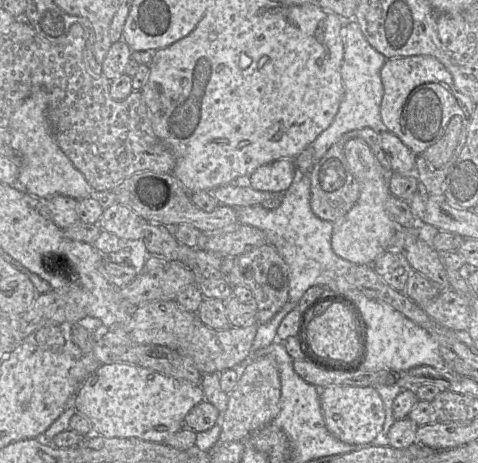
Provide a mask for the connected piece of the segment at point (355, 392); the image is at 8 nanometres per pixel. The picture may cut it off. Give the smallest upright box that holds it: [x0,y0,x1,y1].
[319,386,385,446]

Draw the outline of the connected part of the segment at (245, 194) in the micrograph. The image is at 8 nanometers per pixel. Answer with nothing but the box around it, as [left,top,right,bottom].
[211,179,283,207]

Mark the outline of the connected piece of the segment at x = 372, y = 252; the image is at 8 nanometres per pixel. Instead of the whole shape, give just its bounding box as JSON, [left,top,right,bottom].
[331,138,397,265]

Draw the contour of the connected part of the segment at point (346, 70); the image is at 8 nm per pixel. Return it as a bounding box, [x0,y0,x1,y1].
[311,19,387,164]

